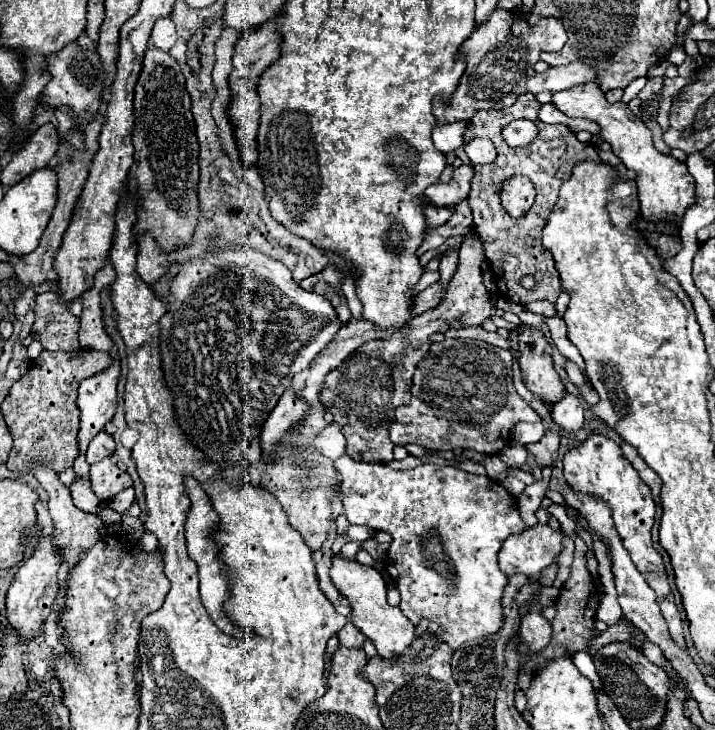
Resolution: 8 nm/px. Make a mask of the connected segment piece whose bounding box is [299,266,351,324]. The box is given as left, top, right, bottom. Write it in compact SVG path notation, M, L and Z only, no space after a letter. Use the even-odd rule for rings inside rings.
M327 266L319 274L313 274L313 276L305 278L305 280L301 280L299 286L303 290L325 296L333 304L339 320L343 324L347 324L351 320L351 312L347 308L347 300L345 300L343 292L341 292L341 278L343 278L343 274L339 270L329 270L329 266Z

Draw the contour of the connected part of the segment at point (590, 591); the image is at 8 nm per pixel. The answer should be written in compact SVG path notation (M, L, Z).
M551 504L547 508L549 514L553 514L559 522L561 528L565 530L565 534L569 534L575 542L575 558L573 558L573 566L571 566L571 576L567 578L567 582L561 588L561 596L557 598L557 614L553 618L553 638L551 644L547 646L547 650L543 650L539 656L533 656L529 666L523 668L519 680L517 680L517 694L515 694L515 708L519 712L525 710L527 706L527 698L525 692L531 686L531 680L537 672L541 672L547 662L555 660L555 658L571 658L577 652L587 652L587 654L597 654L603 646L611 644L611 642L631 642L639 652L641 652L641 644L645 642L645 634L635 628L631 622L627 622L625 618L621 618L615 626L609 626L605 632L599 632L597 628L593 628L595 624L595 614L597 614L597 606L599 606L599 592L597 592L597 584L593 580L593 576L587 570L587 546L583 542L583 538L577 534L577 524L567 516L567 506L565 504Z

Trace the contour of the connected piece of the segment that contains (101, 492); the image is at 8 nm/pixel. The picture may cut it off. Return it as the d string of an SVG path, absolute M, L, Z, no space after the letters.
M111 458L91 464L91 484L93 492L101 502L109 502L115 494L131 486L131 476L123 474Z

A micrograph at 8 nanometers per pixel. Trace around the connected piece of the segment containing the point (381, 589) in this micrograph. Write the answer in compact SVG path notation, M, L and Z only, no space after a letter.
M335 556L329 576L331 576L333 584L337 586L337 590L349 600L349 604L353 608L351 622L375 644L381 658L395 660L415 642L417 626L397 606L389 606L383 576L375 568L363 566L355 560L351 562L351 560L343 560L341 556Z

